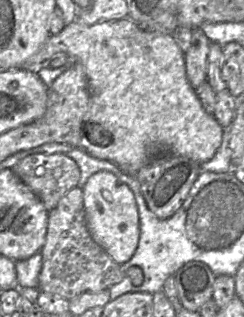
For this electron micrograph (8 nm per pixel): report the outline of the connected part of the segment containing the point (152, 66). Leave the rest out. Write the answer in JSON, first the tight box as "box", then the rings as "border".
{"box":[22,18,224,176],"border":[[[129,18],[94,25],[73,22],[59,34],[50,35],[22,69],[38,73],[58,53],[81,63],[86,73],[90,105],[81,125],[80,148],[91,156],[111,161],[128,175],[136,176],[152,157],[170,154],[202,164],[211,160],[221,146],[224,128],[204,110],[187,78],[185,53],[172,35],[144,30]]]}

